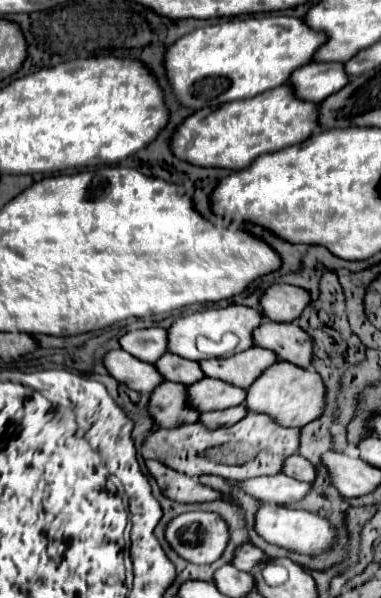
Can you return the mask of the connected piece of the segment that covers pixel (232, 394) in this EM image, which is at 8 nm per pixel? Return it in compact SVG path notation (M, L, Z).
M202 378L200 382L188 386L188 398L200 412L226 410L246 400L246 388L234 388L234 384L222 384L222 380Z

